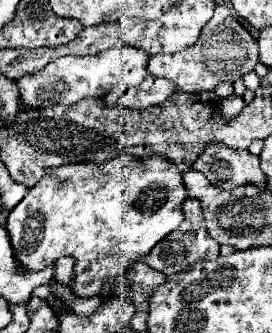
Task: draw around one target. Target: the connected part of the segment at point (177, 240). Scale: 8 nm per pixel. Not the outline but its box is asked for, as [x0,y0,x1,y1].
[140,200,220,276]

